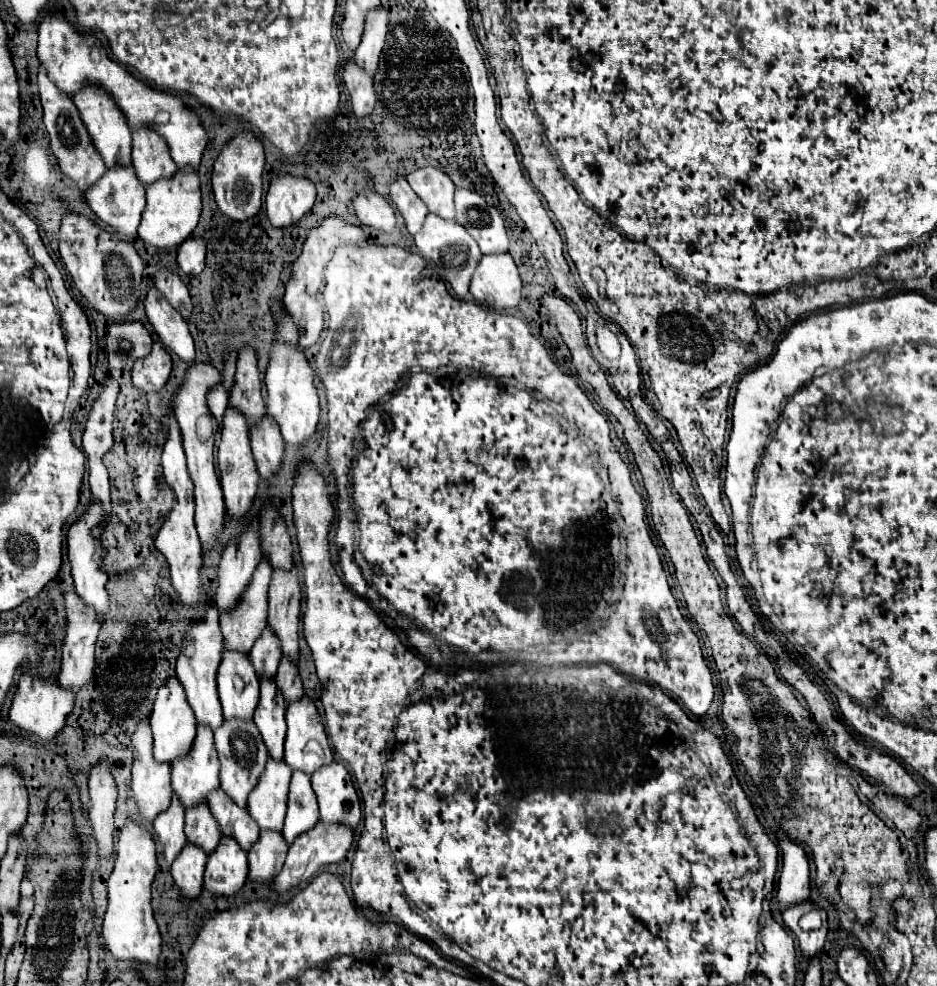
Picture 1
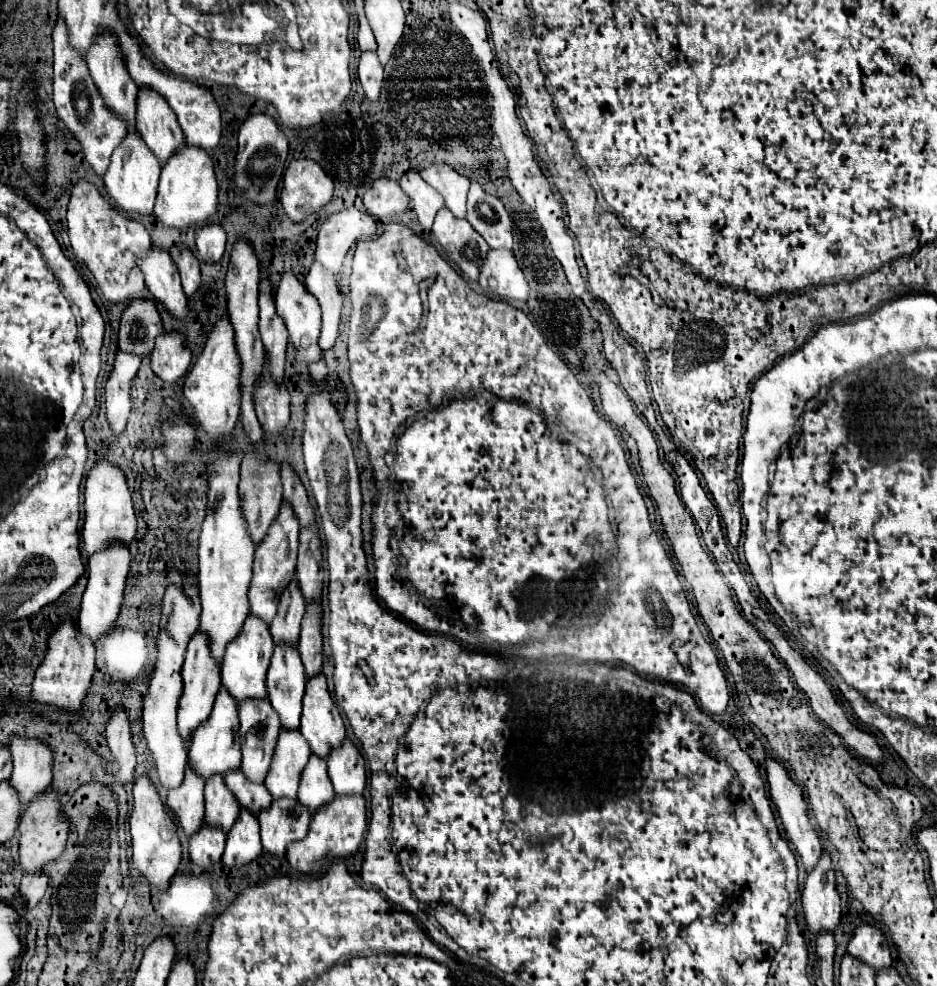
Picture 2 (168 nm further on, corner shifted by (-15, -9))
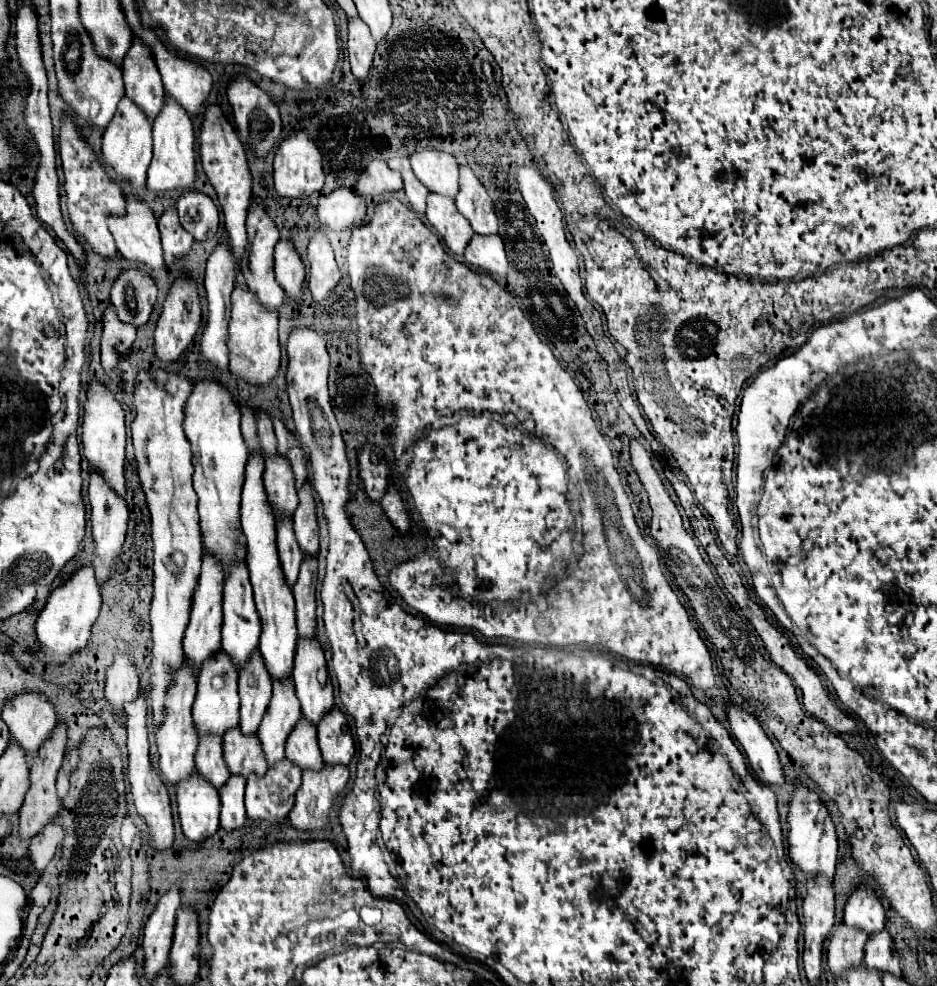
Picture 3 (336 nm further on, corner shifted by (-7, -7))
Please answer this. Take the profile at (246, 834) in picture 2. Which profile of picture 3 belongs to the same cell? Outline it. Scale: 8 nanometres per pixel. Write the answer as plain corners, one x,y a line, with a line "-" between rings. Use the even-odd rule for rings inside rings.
230,776
228,784
220,788
222,812
220,812
220,826
224,830
236,830
246,822
246,808
244,808
244,776

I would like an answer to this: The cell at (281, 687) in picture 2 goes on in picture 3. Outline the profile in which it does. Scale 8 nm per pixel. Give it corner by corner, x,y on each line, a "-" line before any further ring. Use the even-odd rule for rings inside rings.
250,452
240,504
240,524
246,536
246,564
250,570
250,582
254,588
256,608
262,620
260,652
264,656
266,668
272,678
288,678
292,674
292,662
296,652
296,620
294,620
294,596
288,584
284,584
284,572
280,572
280,558
276,552
276,520
272,508
268,508
268,496
264,496
264,456
260,452

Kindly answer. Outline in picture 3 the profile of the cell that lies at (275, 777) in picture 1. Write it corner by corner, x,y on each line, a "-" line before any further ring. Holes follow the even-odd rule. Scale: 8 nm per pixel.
288,680
288,684
274,684
272,692
272,704
268,704
268,712
264,714
258,732
268,766
284,758
286,738
302,716
300,700
296,700
296,688
292,680

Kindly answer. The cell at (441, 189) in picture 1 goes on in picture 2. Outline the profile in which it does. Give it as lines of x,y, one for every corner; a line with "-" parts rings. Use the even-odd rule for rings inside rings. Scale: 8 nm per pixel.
432,164
430,168
422,170
420,176
436,192
440,192
444,196
446,208
456,218
466,218
466,192
470,186
470,180
466,176
460,176
448,164

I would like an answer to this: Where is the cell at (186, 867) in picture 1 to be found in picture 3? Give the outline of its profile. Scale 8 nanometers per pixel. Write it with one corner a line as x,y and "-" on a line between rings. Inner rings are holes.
192,772
192,780
184,780
176,788
176,800
186,838
200,842
216,834
220,826
220,796
212,784
204,784

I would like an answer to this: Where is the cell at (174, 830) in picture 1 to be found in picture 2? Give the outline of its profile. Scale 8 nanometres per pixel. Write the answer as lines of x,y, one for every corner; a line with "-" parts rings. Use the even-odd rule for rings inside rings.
186,766
186,776
180,788
170,790
166,798
166,806
174,814
176,822
190,838
194,836
204,822
204,782
192,774
190,766

